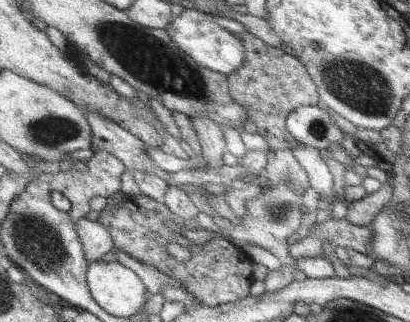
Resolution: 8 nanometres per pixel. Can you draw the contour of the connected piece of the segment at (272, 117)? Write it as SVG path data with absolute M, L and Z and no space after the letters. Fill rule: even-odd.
M247 32L233 34L233 38L243 48L243 62L235 72L227 74L227 90L231 100L247 112L247 118L257 126L257 134L267 142L269 152L299 146L299 142L287 132L285 120L291 110L301 106L317 106L317 92L307 70L295 56L283 54L279 48L271 48Z

